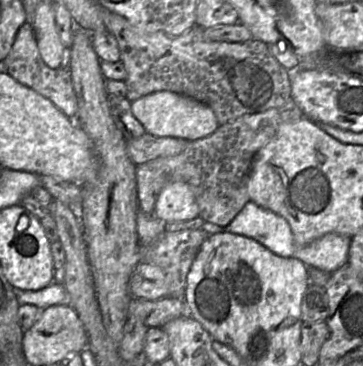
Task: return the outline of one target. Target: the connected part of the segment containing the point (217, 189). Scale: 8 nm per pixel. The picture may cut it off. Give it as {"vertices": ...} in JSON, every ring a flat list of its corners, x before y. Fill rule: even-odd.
{"vertices":[[290,99,282,107,246,114,231,123,219,126,211,135,189,141,178,155,157,158,138,165,136,181,139,209,145,213,154,213,162,189,174,182,185,182,194,191,199,217,206,222,228,226,251,200,248,181,257,153,275,137,282,123,296,122,303,117,300,108]]}

